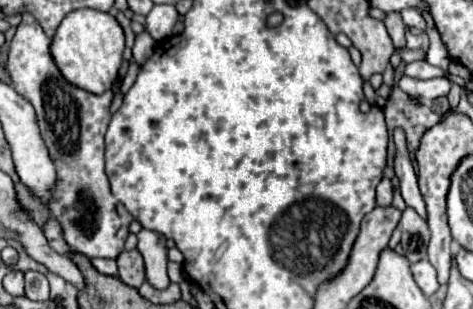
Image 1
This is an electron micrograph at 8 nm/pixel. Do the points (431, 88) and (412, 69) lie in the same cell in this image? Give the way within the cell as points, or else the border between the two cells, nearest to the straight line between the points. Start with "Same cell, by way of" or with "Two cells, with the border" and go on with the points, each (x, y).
Two cells, with the border (404, 74), (407, 77), (412, 77), (413, 79), (420, 80), (434, 79), (435, 77), (445, 76)

